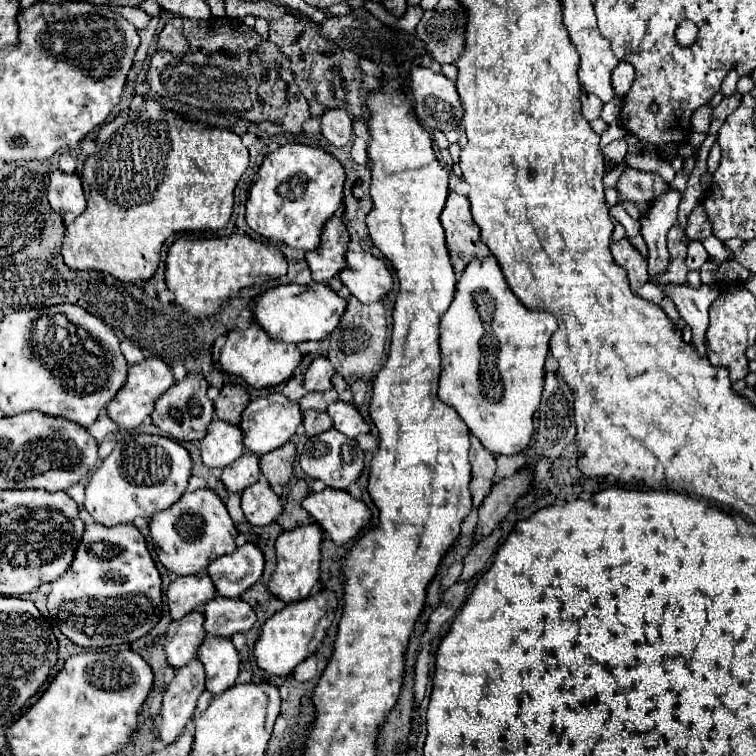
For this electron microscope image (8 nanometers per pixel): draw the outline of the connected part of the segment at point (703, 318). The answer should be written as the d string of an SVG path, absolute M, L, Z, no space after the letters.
M663 284L663 292L675 302L681 318L693 328L693 344L699 354L705 356L703 332L707 330L707 312L719 294L719 286L703 284L699 290L693 290L687 284Z

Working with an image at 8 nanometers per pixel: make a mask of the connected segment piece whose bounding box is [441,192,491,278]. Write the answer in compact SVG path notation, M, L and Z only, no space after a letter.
M451 192L447 204L441 212L441 224L445 228L447 250L455 268L455 276L459 278L465 266L479 258L487 258L491 252L479 238L479 228L471 218L469 198Z

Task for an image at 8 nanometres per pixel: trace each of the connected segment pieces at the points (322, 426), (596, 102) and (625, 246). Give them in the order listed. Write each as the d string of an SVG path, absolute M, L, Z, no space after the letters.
M317 410L303 412L303 428L309 438L319 436L321 432L329 430L331 426L333 426L333 420L327 416L327 412L317 412Z
M581 92L581 104L583 104L583 116L587 120L595 120L601 114L603 102L597 96L591 96L589 92Z
M627 238L619 242L611 242L611 254L617 264L621 264L629 272L629 284L631 290L637 292L645 282L649 282L649 272L647 272L647 258L641 256Z

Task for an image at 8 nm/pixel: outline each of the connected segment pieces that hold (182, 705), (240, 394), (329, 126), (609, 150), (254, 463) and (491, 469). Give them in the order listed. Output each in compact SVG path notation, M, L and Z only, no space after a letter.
M191 660L179 668L177 676L167 684L161 706L161 724L157 728L159 738L171 744L193 718L199 696L205 692L205 668L199 660Z
M227 384L219 398L215 400L215 412L221 420L225 422L231 422L231 424L239 424L241 420L241 412L243 408L247 408L249 404L249 394L245 392L243 386L237 386L237 384Z
M327 110L321 116L321 134L337 148L353 140L353 118L347 110Z
M613 140L611 144L607 144L607 146L603 148L603 156L605 156L605 160L609 160L609 162L621 162L621 160L625 158L625 154L627 154L627 144L625 144L625 140Z
M245 452L233 464L225 466L221 472L221 480L229 492L243 492L247 486L255 484L261 476L259 456L253 452Z
M471 436L471 448L469 448L469 462L473 466L473 476L483 476L487 480L491 480L495 476L495 456L491 456L491 452L487 452L487 448L483 444L479 444L479 440L475 436Z

